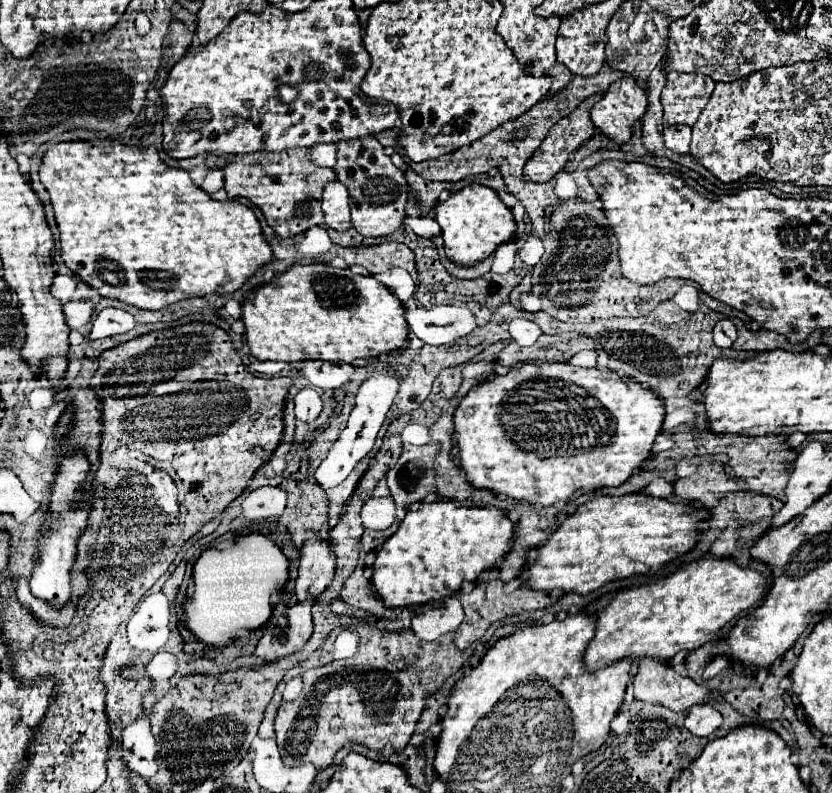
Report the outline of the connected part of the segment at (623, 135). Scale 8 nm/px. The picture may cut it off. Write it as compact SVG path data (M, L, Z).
M626 76L608 88L604 98L592 108L590 118L604 136L624 144L632 136L634 122L646 114L646 108L646 90L638 88L634 78Z

